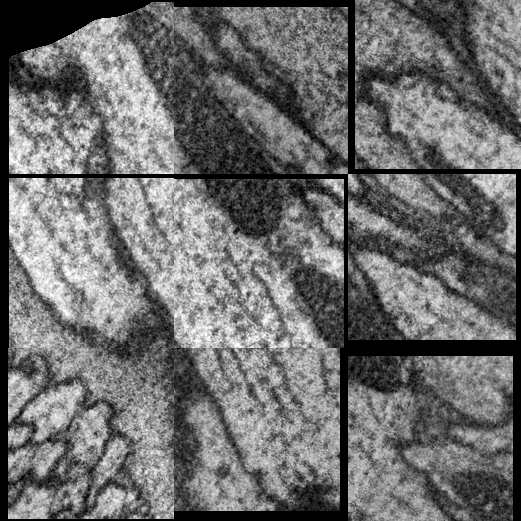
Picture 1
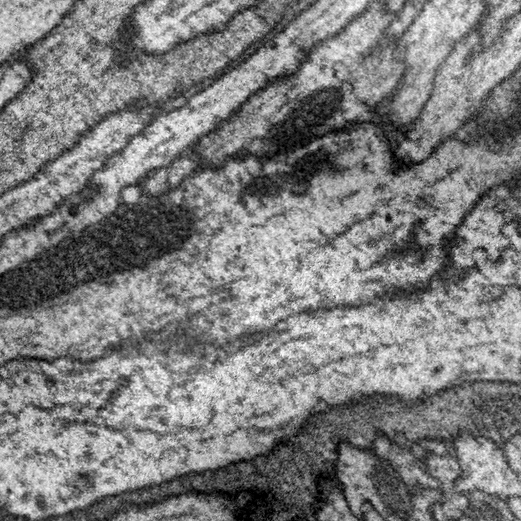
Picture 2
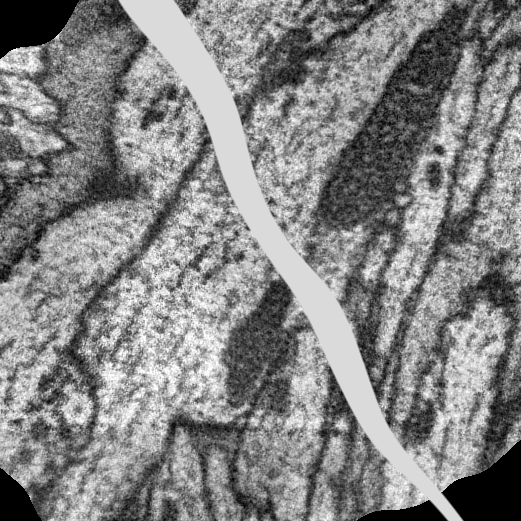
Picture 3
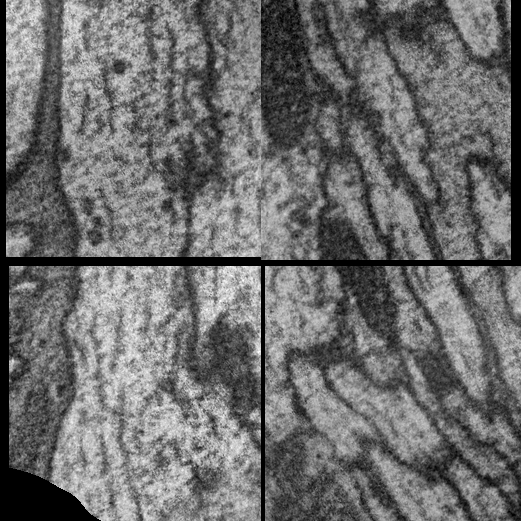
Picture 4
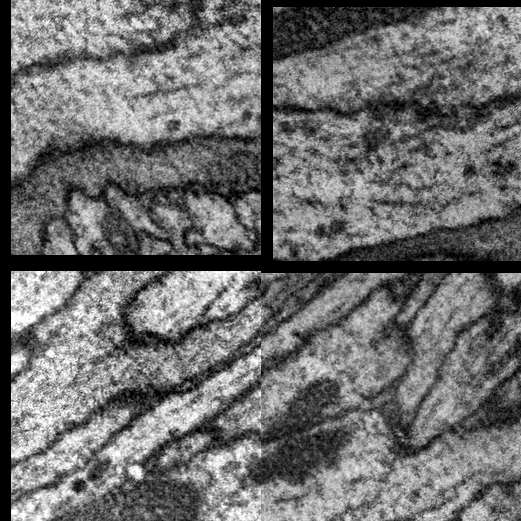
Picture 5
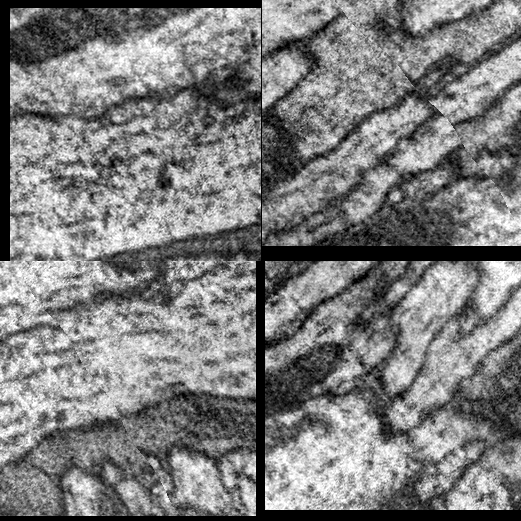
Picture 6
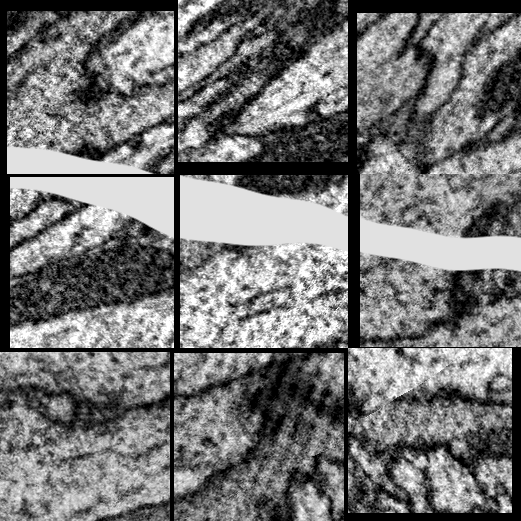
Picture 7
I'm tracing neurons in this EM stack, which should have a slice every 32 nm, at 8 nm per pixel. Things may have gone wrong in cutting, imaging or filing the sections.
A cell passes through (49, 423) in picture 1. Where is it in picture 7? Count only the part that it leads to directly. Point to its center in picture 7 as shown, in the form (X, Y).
(310, 517)

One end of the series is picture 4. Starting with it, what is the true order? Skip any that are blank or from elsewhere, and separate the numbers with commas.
4, 6, 2, 5, 3, 7, 1

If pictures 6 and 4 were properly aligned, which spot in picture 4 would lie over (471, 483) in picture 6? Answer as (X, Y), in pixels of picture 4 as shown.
(233, 434)

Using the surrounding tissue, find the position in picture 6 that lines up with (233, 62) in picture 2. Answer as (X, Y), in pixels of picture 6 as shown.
(490, 51)

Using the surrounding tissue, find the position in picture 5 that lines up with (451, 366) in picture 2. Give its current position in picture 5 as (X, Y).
(188, 122)

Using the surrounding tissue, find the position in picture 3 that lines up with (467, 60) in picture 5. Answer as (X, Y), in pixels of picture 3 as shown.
(272, 160)

